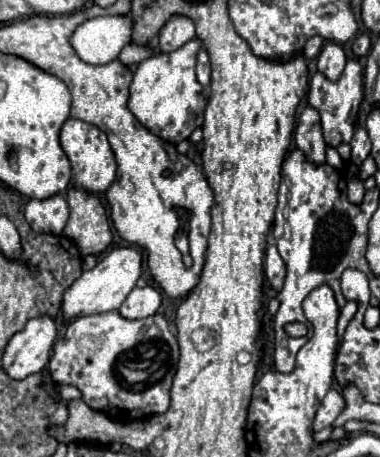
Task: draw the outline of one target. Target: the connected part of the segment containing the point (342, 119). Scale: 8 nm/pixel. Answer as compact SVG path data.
M352 58L348 60L340 80L332 82L328 80L324 74L316 72L310 80L310 88L308 88L308 106L318 110L320 114L320 126L322 126L322 134L324 134L324 142L328 146L334 146L338 148L342 142L350 142L352 140L352 134L354 134L354 120L356 120L356 114L358 114L358 108L360 108L360 102L364 98L362 94L362 64Z

